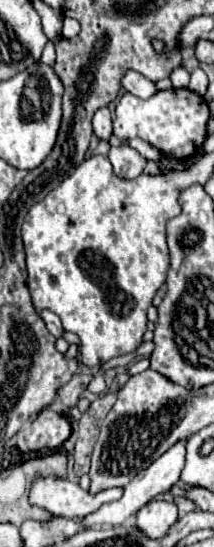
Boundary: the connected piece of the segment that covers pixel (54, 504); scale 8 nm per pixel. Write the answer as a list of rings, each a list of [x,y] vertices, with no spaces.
[[[37,475],[31,481],[29,503],[41,507],[53,515],[65,517],[85,517],[99,509],[103,503],[115,501],[121,497],[121,489],[105,489],[99,493],[89,493],[79,487],[79,483],[69,481],[67,477],[43,477]]]

